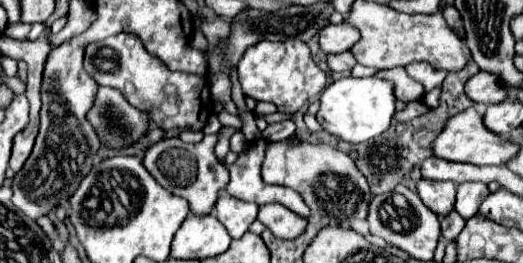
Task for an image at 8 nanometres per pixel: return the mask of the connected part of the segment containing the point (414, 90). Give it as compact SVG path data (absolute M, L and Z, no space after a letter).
M391 68L391 70L381 70L379 74L375 74L379 78L385 78L385 80L391 80L395 84L395 96L401 100L401 102L413 102L413 100L421 100L425 96L425 90L423 90L423 84L415 82L407 72L405 68Z

